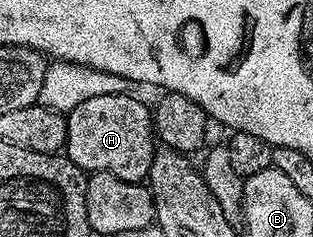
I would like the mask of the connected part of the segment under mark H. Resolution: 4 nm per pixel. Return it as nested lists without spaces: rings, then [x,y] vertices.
[[[101,94],[99,98],[86,98],[86,102],[80,103],[79,106],[74,106],[74,110],[67,113],[66,119],[68,125],[66,126],[66,142],[64,143],[63,151],[66,153],[68,159],[74,161],[85,174],[109,172],[118,178],[122,178],[126,182],[134,182],[135,184],[138,184],[147,181],[148,171],[152,165],[152,160],[155,158],[158,151],[158,141],[152,126],[152,114],[153,109],[149,107],[149,105],[138,102],[138,98],[130,98],[126,94]]]

